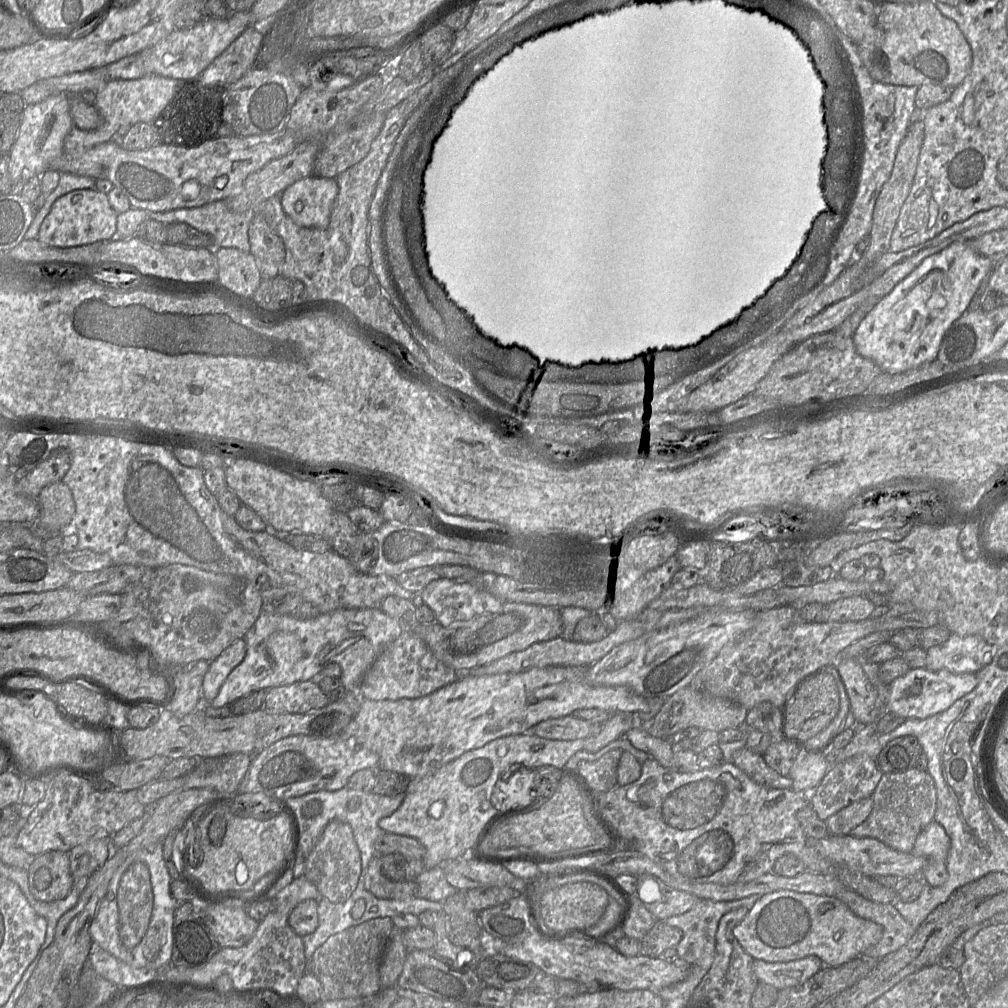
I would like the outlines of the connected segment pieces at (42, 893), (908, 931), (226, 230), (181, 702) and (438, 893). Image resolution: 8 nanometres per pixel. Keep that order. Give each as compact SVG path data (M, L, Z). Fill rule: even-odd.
M56 850L39 854L26 871L30 891L40 901L61 900L74 884L66 852Z
M848 888L838 892L835 897L845 903L855 915L873 921L883 928L880 941L866 950L864 956L881 959L905 945L916 931L893 903L873 902Z
M218 200L195 208L180 208L167 212L148 212L148 219L165 225L185 223L198 231L208 234L212 238L212 249L236 248L244 253L250 253L248 230L257 209L250 209L243 213L235 213L228 208L225 200Z
M199 660L192 665L183 666L182 670L172 677L172 692L168 705L164 709L170 710L181 718L195 711L203 711L203 680L209 669L210 661Z
M439 866L422 872L414 883L416 885L415 897L435 902L443 902L458 891L448 883Z

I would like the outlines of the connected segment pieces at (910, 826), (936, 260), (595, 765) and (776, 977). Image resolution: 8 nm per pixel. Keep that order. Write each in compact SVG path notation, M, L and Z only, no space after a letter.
M916 768L901 773L883 774L874 793L873 807L868 818L851 830L856 838L875 838L904 853L913 850L918 835L934 821L936 786L928 771Z
M955 242L940 252L924 259L907 277L900 281L867 313L853 334L857 352L873 361L882 372L898 374L937 359L944 335L952 323L969 310L970 303L994 263L976 253L967 242Z
M612 749L595 761L581 761L577 771L598 795L605 793L617 786L617 768L622 753L621 749Z
M807 956L789 962L753 961L753 970L759 982L775 987L777 990L798 986L824 966L817 956Z

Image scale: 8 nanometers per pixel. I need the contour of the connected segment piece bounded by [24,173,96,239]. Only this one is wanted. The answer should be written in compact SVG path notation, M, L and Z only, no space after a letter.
M60 173L57 187L48 195L44 205L35 213L33 221L25 233L24 238L38 238L40 226L58 198L74 190L94 189L95 182L95 179L90 177L79 176L71 173Z

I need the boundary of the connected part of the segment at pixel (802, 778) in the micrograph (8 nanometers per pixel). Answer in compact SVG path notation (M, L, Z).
M800 749L789 777L793 781L792 790L810 793L821 782L831 766L828 754L816 754Z

